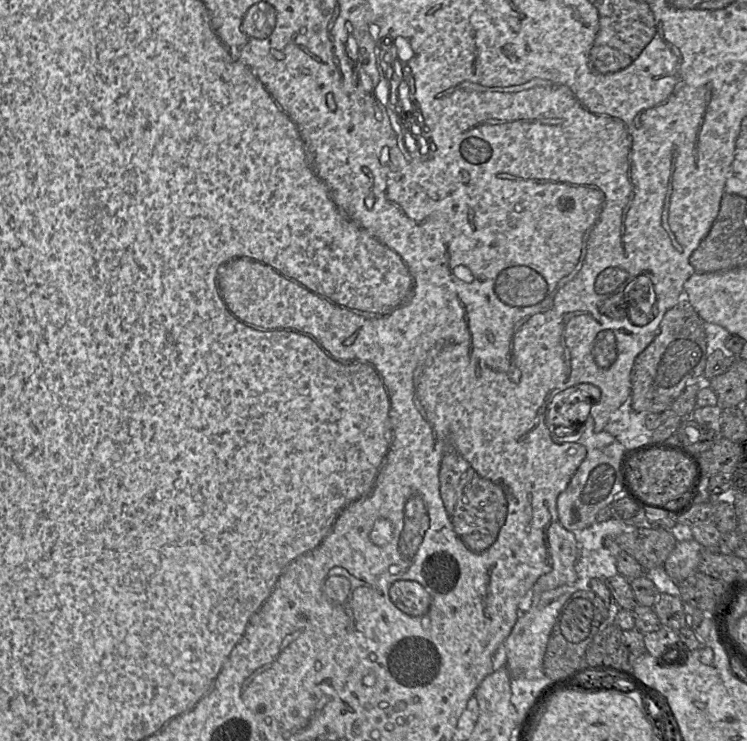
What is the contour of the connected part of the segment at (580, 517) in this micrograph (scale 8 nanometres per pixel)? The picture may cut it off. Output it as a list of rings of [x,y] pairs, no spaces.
[[[604,430],[601,432],[584,432],[578,443],[586,448],[586,457],[572,476],[566,489],[559,494],[556,502],[558,521],[569,531],[581,531],[591,526],[596,522],[598,512],[606,506],[611,506],[622,493],[620,460],[626,447]]]

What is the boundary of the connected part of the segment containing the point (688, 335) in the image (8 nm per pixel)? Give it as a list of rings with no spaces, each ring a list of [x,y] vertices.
[[[683,290],[683,300],[673,308],[670,308],[669,310],[666,311],[660,324],[659,333],[656,335],[653,341],[648,345],[648,347],[644,349],[635,359],[632,369],[632,404],[631,404],[632,409],[636,412],[641,412],[641,413],[661,414],[663,411],[671,408],[671,405],[674,402],[674,400],[681,394],[681,392],[684,390],[684,388],[688,385],[689,382],[694,382],[695,380],[702,380],[706,359],[707,359],[706,349],[707,349],[707,343],[706,343],[706,334],[704,329],[704,321],[697,314],[697,312],[691,307],[691,305],[684,299],[684,290]]]

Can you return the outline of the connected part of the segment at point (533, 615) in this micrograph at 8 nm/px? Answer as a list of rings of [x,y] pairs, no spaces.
[[[563,585],[542,592],[535,597],[528,611],[520,613],[511,633],[503,642],[506,654],[505,667],[508,669],[511,679],[540,679],[544,677],[542,662],[547,643],[562,607],[576,591],[578,591],[577,586]]]

